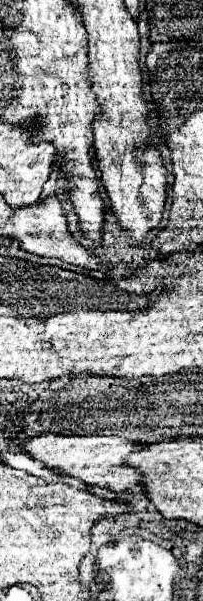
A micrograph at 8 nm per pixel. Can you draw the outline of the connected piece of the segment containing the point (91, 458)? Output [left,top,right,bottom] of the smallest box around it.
[23,434,147,492]

